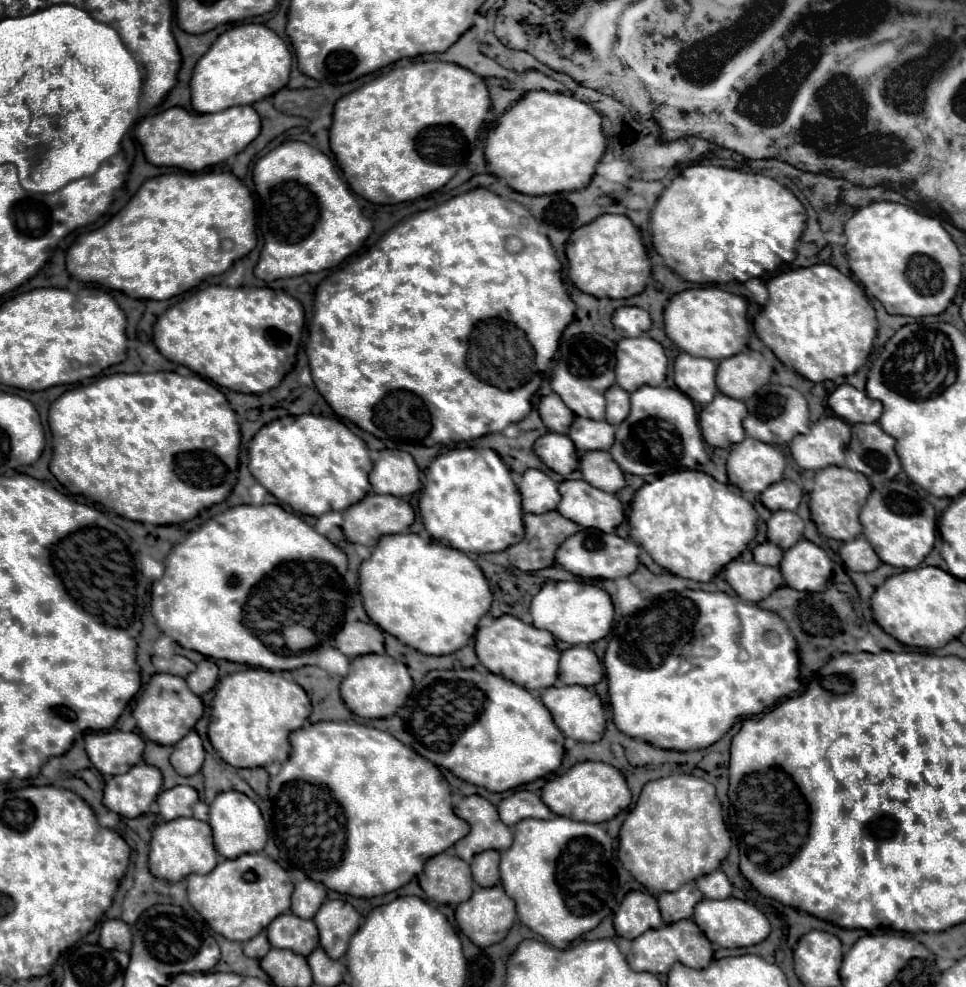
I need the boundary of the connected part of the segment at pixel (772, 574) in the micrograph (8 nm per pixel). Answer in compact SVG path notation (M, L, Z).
M730 561L724 567L726 581L732 585L732 589L744 599L758 603L766 595L770 595L774 589L784 585L782 573L778 567L766 567L758 563L744 563L744 561Z

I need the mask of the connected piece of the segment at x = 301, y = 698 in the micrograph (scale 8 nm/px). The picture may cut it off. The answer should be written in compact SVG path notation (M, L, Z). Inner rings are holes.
M246 669L226 675L218 687L212 703L212 719L208 727L208 737L218 755L232 767L266 767L270 763L282 763L288 759L292 745L288 741L290 733L300 729L310 715L310 699L306 691L294 681L286 681L282 675L266 669Z

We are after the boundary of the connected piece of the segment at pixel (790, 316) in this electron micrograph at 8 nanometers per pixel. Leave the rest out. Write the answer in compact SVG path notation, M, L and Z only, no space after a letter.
M812 265L774 275L766 287L770 297L754 329L782 363L814 383L852 375L866 363L878 321L858 283L832 265Z

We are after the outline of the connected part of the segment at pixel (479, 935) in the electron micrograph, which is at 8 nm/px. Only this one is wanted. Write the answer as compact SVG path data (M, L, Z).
M500 885L490 887L490 889L478 889L478 891L474 891L472 897L468 901L460 903L458 909L456 909L458 927L478 947L490 947L494 943L500 943L508 935L514 919L516 919L514 901L504 893L504 889Z

